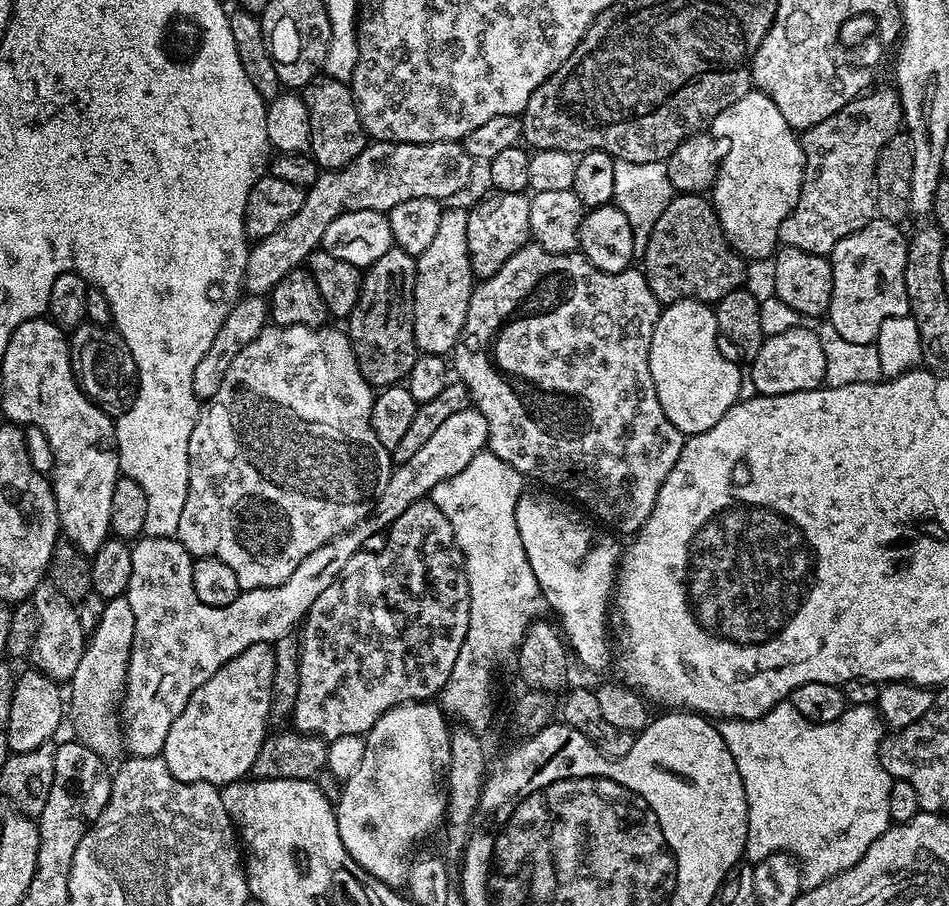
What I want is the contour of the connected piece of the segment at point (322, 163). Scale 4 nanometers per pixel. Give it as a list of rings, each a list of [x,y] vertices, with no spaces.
[[[326,74],[315,76],[302,90],[306,110],[310,114],[310,155],[320,170],[344,168],[370,140],[360,120],[360,111],[352,97],[351,87],[343,80],[335,80]]]

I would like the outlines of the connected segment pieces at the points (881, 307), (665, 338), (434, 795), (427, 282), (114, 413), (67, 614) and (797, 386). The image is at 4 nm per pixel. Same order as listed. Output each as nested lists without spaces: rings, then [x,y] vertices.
[[[874,218],[865,228],[834,246],[830,254],[832,297],[826,320],[834,326],[841,341],[875,344],[878,329],[886,318],[909,315],[904,277],[909,241],[900,228],[899,223]]]
[[[675,300],[673,304],[661,307],[654,334],[650,338],[650,378],[654,378],[658,402],[662,402],[666,418],[670,418],[670,422],[674,422],[674,426],[685,437],[697,436],[710,430],[739,401],[742,368],[730,357],[724,356],[720,344],[720,327],[711,303],[703,300]]]
[[[436,702],[399,704],[398,707],[391,708],[389,712],[382,714],[382,718],[378,718],[378,722],[374,722],[374,726],[364,736],[366,754],[362,754],[362,762],[358,765],[358,771],[355,774],[350,774],[350,778],[343,781],[341,788],[344,789],[340,792],[340,801],[337,799],[334,804],[336,821],[338,822],[338,834],[342,838],[342,846],[346,846],[346,850],[350,854],[350,858],[354,858],[354,862],[358,862],[358,866],[362,866],[362,870],[366,870],[376,880],[381,880],[383,884],[388,884],[394,889],[399,889],[408,879],[410,857],[413,855],[413,853],[411,854],[412,847],[427,832],[434,831],[436,827],[439,829],[442,821],[445,819],[445,777],[448,771],[448,763],[450,762],[451,744],[450,725],[448,726],[447,722],[449,723],[444,709]]]
[[[462,207],[444,208],[442,222],[430,246],[416,257],[414,278],[414,342],[421,353],[444,356],[455,349],[464,331],[466,310],[472,297],[474,277],[470,262],[470,246],[466,242],[468,213]]]
[[[85,322],[70,336],[72,363],[76,369],[76,379],[88,399],[110,417],[118,417],[127,412],[136,396],[136,357],[130,354],[120,333],[111,327]]]
[[[42,582],[34,589],[30,597],[34,610],[38,610],[38,638],[34,638],[34,646],[30,653],[31,663],[40,672],[45,672],[51,680],[57,682],[71,681],[74,670],[78,670],[78,662],[82,662],[82,654],[86,643],[86,633],[82,630],[80,613],[77,605],[58,590],[50,582]]]
[[[807,326],[786,330],[786,334],[767,337],[758,354],[750,360],[750,371],[759,395],[785,396],[821,387],[824,384],[826,362],[830,357],[824,351],[826,345],[819,340],[818,332],[808,329]]]

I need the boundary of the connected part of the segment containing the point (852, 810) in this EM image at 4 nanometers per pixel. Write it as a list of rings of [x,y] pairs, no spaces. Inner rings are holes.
[[[791,702],[775,704],[764,716],[757,720],[729,720],[721,719],[718,724],[722,738],[734,754],[734,766],[738,766],[738,774],[742,774],[742,782],[746,790],[746,802],[748,803],[748,846],[746,856],[749,861],[755,862],[765,860],[771,852],[787,852],[788,855],[796,857],[802,880],[805,885],[815,886],[824,884],[830,878],[834,878],[844,869],[854,866],[874,846],[874,842],[892,824],[890,818],[890,786],[893,777],[880,761],[880,742],[885,739],[886,725],[880,718],[880,709],[876,704],[853,704],[844,709],[844,713],[834,722],[829,724],[816,724],[813,720],[802,718],[798,710],[794,710]]]

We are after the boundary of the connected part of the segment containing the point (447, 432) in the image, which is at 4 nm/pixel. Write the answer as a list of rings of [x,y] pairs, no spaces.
[[[469,406],[458,414],[450,414],[450,418],[446,418],[446,422],[438,426],[437,432],[423,446],[418,446],[418,451],[414,455],[406,458],[404,464],[396,464],[393,467],[386,482],[386,490],[382,490],[372,513],[367,518],[355,524],[350,530],[338,534],[330,542],[326,542],[326,546],[314,550],[314,554],[302,558],[302,562],[298,562],[298,570],[294,570],[284,584],[241,591],[240,596],[234,598],[234,602],[221,608],[206,606],[206,602],[202,602],[202,598],[194,594],[194,558],[180,545],[179,540],[170,536],[154,538],[141,535],[132,544],[134,570],[130,574],[130,586],[126,593],[130,610],[134,610],[134,642],[128,659],[128,681],[124,687],[122,701],[122,727],[127,751],[132,756],[161,755],[166,746],[166,734],[170,734],[170,726],[174,726],[174,718],[178,718],[178,714],[186,710],[190,694],[194,694],[194,690],[198,690],[202,682],[206,682],[218,669],[226,666],[230,658],[238,658],[242,650],[255,644],[273,645],[278,638],[293,635],[294,629],[308,615],[310,606],[314,606],[318,594],[322,594],[322,590],[326,590],[326,586],[330,586],[330,582],[338,578],[342,566],[350,562],[355,552],[361,551],[366,538],[387,533],[390,525],[406,511],[406,506],[412,506],[414,502],[425,499],[434,489],[440,487],[442,482],[458,474],[458,470],[466,470],[466,466],[483,453],[480,451],[485,451],[487,442],[488,423],[475,407]]]

